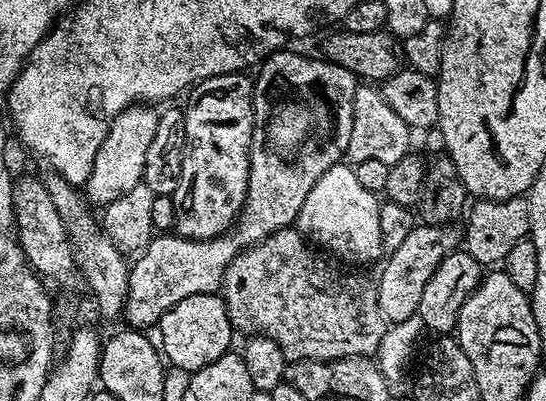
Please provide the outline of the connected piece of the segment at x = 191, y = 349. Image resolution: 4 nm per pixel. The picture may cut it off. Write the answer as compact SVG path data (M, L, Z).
M219 293L186 296L162 316L158 327L158 346L163 357L173 367L195 372L214 364L223 354L229 353L234 337L232 322L228 319L226 303Z

